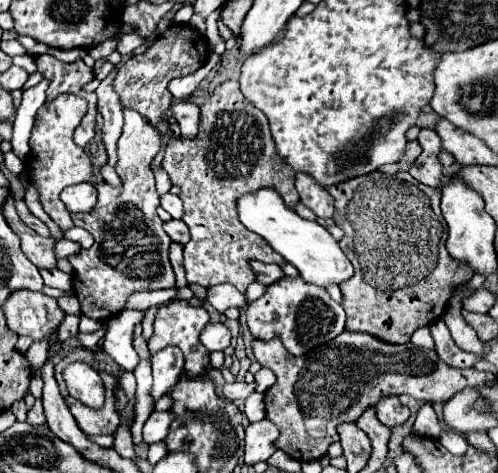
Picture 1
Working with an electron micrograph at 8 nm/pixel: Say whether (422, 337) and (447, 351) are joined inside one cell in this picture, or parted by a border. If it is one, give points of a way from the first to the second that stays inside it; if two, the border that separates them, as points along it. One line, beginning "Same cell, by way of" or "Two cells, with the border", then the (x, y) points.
Two cells, with the border (429, 326), (430, 332), (434, 339), (435, 350)

